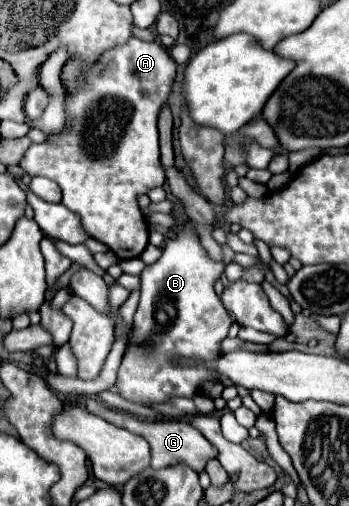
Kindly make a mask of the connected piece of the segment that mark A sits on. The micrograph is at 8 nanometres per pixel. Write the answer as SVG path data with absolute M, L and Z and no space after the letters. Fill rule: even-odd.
M130 37L128 43L120 45L120 47L112 47L108 51L104 51L96 63L92 61L82 61L82 83L64 83L62 89L64 89L64 111L66 111L66 119L72 119L72 123L68 123L68 131L64 131L64 135L48 135L48 139L42 143L42 145L30 145L24 153L24 157L20 159L20 167L26 175L30 177L48 177L52 181L56 181L64 193L64 205L78 213L82 217L82 225L84 229L88 231L90 237L102 241L104 245L108 245L116 255L118 259L132 259L132 257L138 257L146 245L148 245L148 223L144 221L144 215L138 207L138 197L156 189L156 187L162 187L164 185L164 171L162 171L162 165L160 165L160 159L158 159L158 129L156 129L156 121L158 121L158 111L162 109L162 105L166 103L168 95L170 95L170 89L172 89L172 83L174 83L174 75L176 75L176 63L174 59L168 55L168 51L158 43L158 41L142 41L138 37Z

